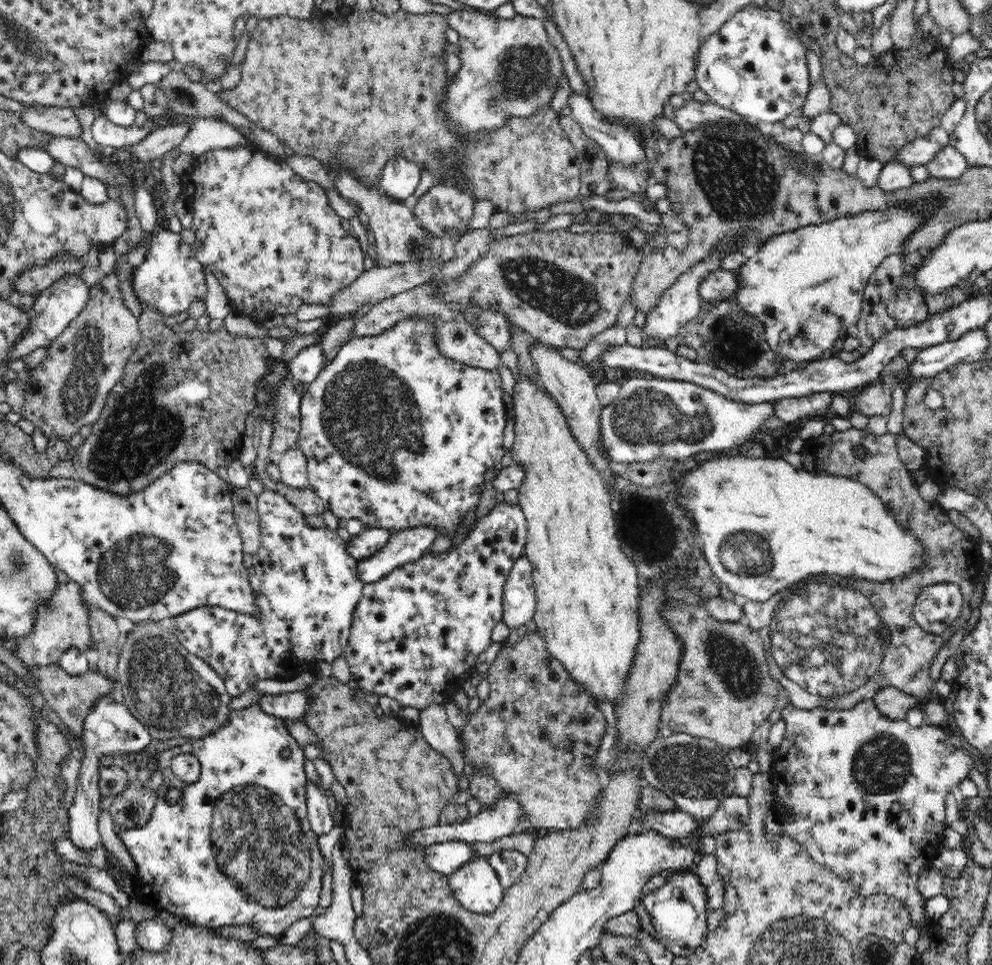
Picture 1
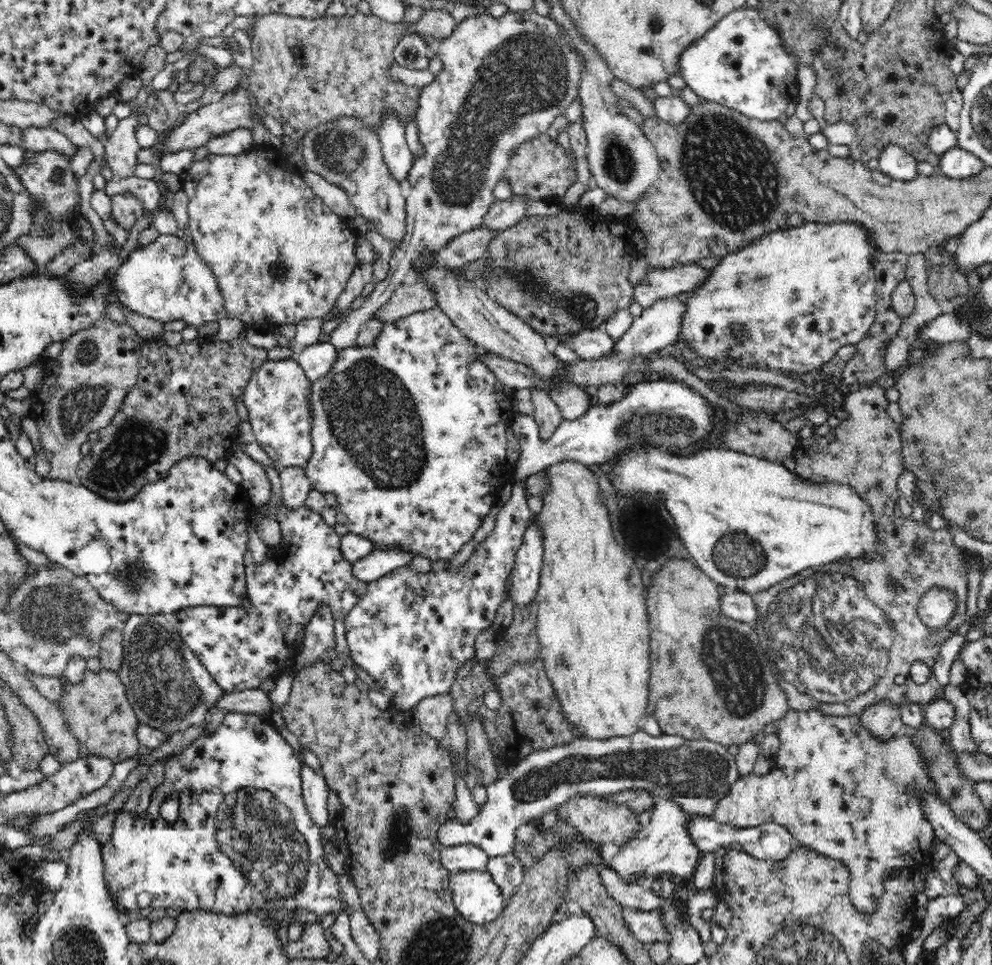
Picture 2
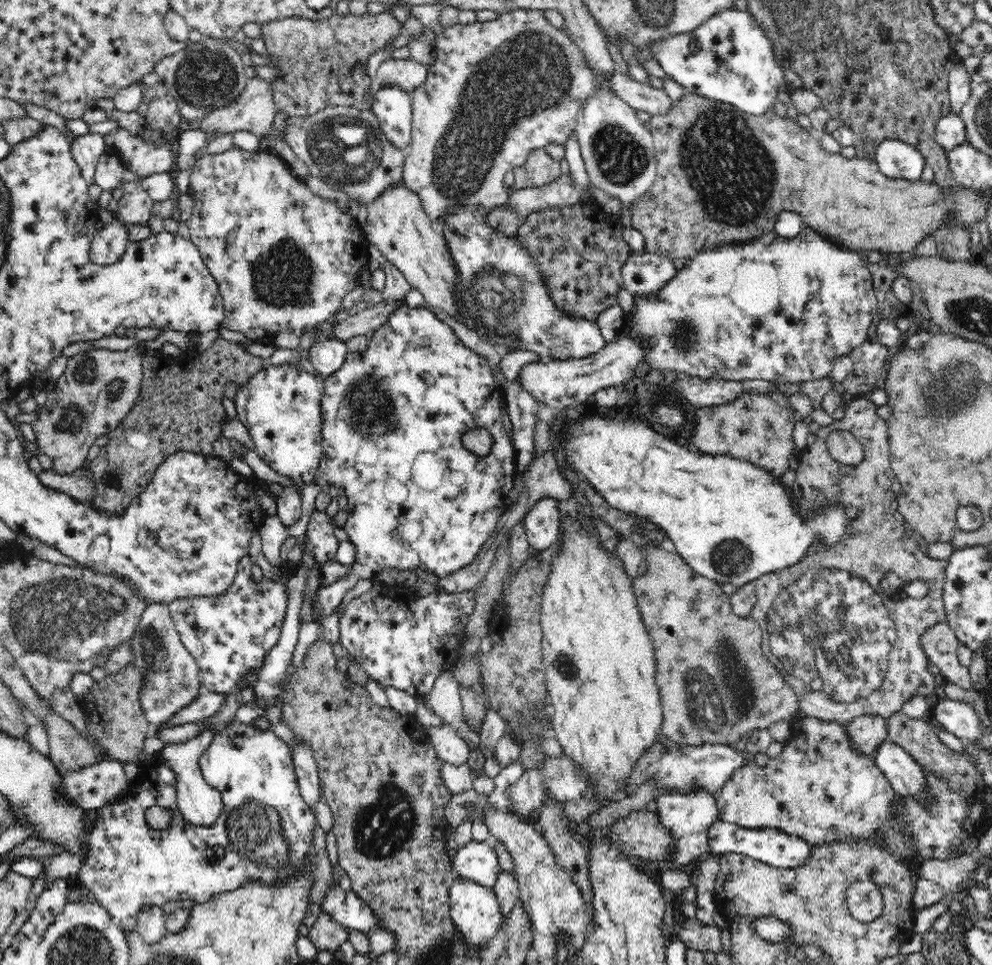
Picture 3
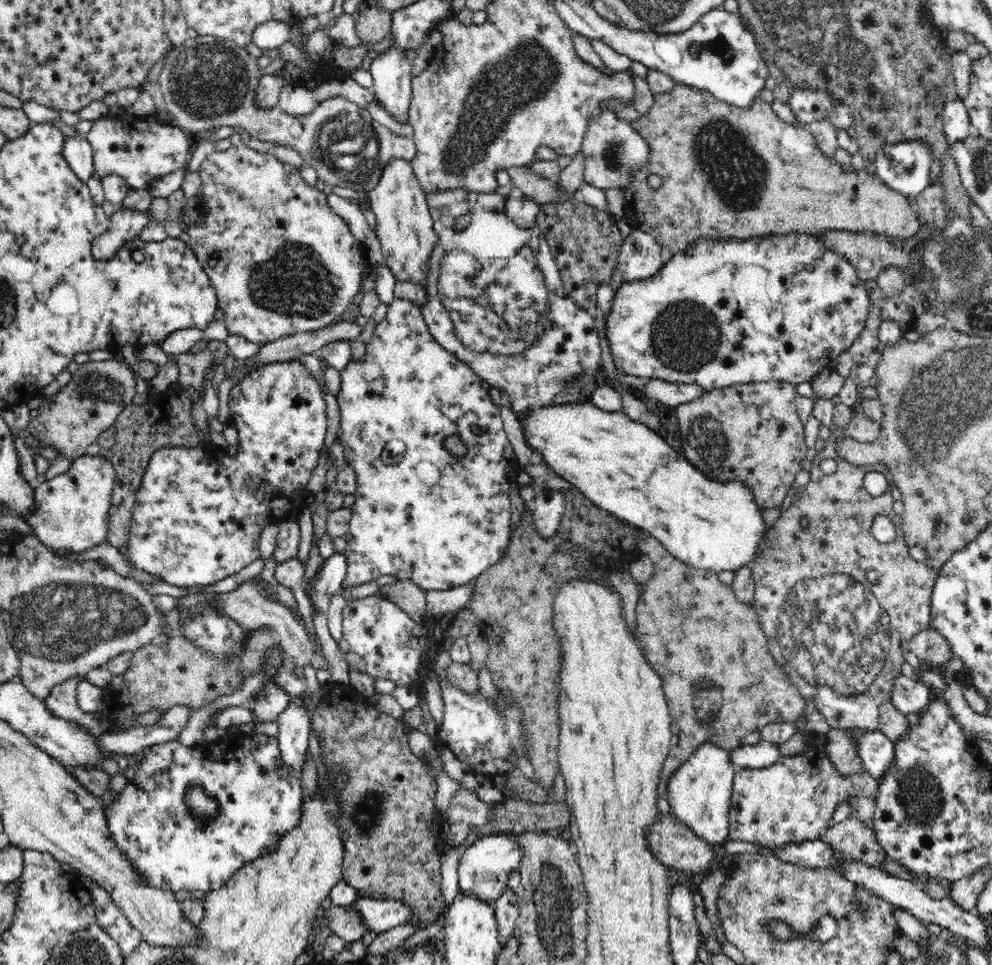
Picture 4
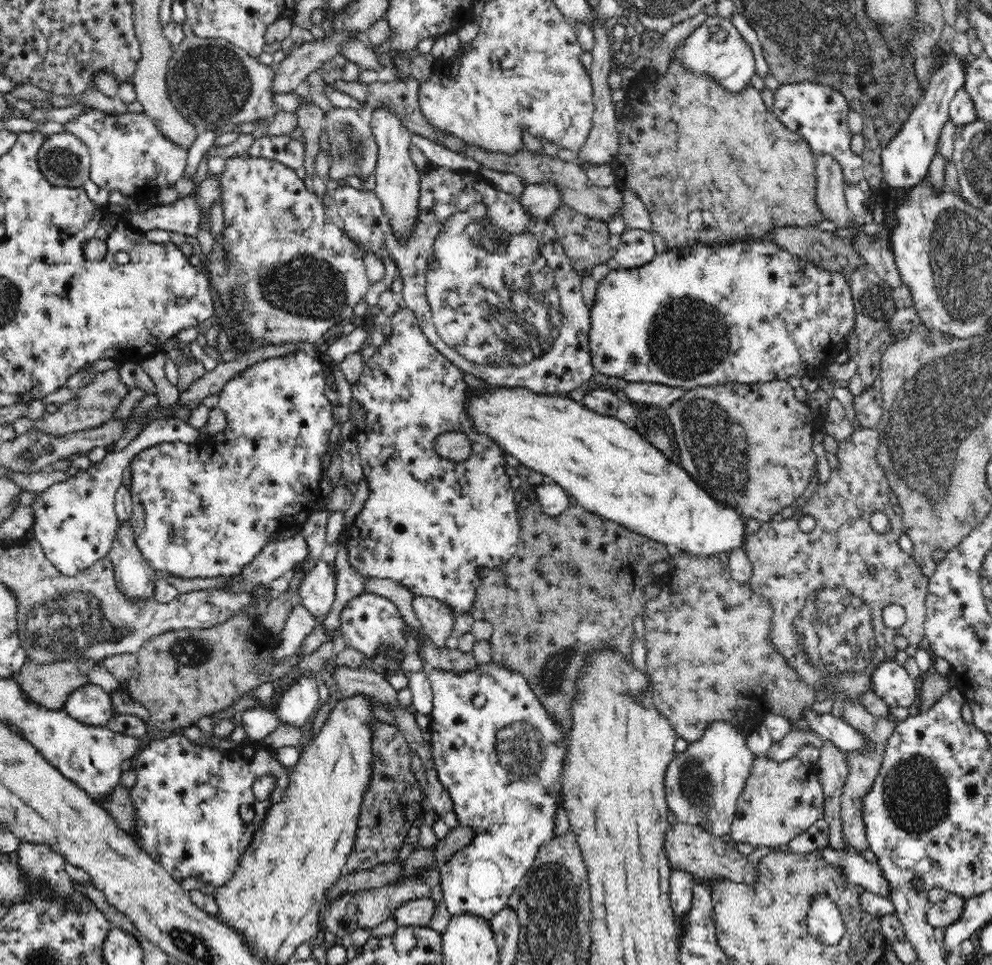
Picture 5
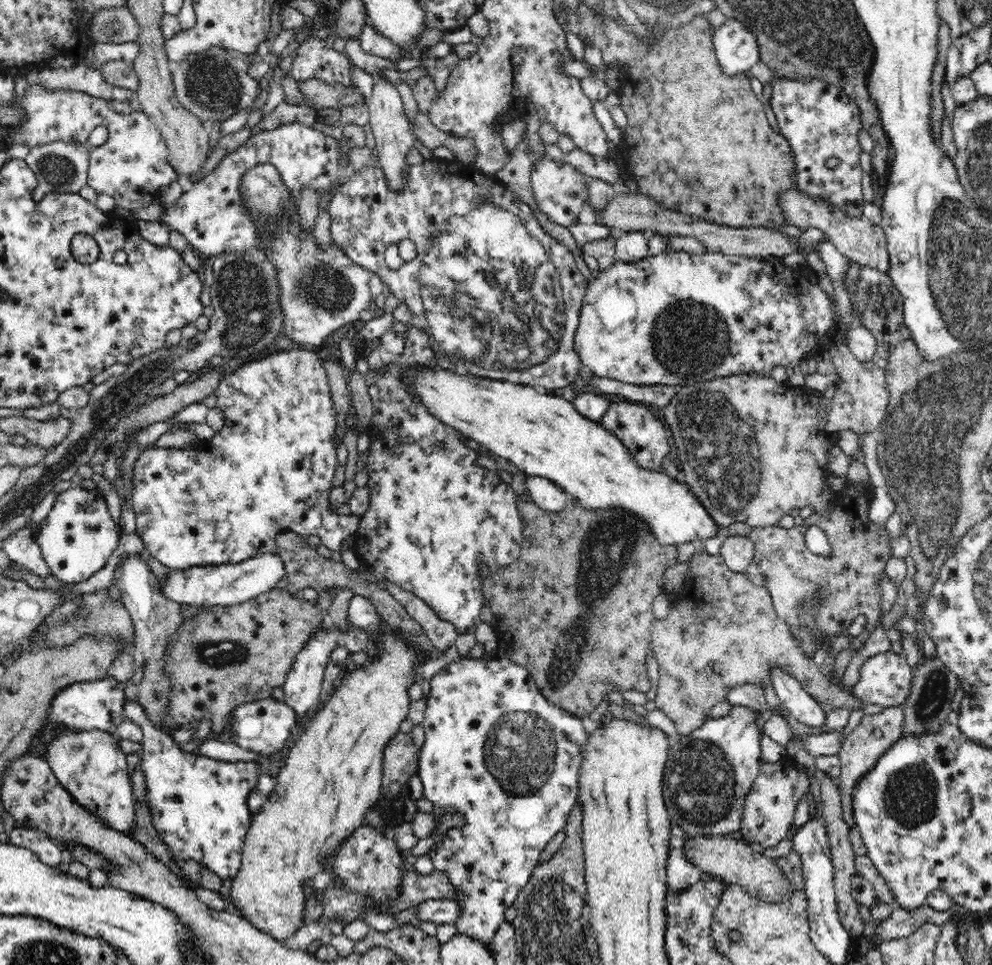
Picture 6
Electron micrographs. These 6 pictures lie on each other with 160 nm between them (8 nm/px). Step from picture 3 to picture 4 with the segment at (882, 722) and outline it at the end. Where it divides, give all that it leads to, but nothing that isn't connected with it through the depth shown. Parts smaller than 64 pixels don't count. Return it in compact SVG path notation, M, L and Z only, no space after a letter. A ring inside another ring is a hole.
M861 728L832 729L824 734L827 754L838 767L840 775L857 774L863 769L862 759L855 749L857 736L868 730Z

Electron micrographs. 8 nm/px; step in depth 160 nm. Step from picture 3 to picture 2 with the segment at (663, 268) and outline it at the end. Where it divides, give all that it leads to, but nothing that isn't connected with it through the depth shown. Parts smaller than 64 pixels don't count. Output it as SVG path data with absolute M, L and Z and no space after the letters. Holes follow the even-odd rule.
M695 264L665 269L648 268L646 276L633 286L634 301L644 310L661 299L694 290L708 275L709 270Z

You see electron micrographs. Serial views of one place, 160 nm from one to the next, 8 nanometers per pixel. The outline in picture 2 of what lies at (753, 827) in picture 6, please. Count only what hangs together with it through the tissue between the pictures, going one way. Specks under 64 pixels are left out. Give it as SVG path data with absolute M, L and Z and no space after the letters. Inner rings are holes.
M789 708L788 712L780 720L777 720L777 724L779 724L779 750L771 760L771 769L768 774L761 776L752 773L748 774L748 776L740 776L736 780L736 784L730 787L727 797L718 802L714 812L715 820L738 829L760 826L762 823L776 823L785 826L790 831L796 845L808 847L826 858L840 861L840 864L844 865L844 868L848 869L849 872L849 898L851 904L855 906L856 911L873 914L873 911L876 911L877 903L881 901L884 891L883 882L888 877L894 876L900 869L908 868L917 872L932 864L932 844L935 844L936 834L932 828L931 820L927 818L923 798L928 797L928 794L938 796L938 791L936 791L936 783L931 778L931 772L927 770L927 761L923 758L922 751L919 750L918 740L910 732L894 735L890 739L877 738L877 736L871 734L870 730L867 730L867 727L862 725L862 719L859 718L859 715L828 716L820 710L797 711Z

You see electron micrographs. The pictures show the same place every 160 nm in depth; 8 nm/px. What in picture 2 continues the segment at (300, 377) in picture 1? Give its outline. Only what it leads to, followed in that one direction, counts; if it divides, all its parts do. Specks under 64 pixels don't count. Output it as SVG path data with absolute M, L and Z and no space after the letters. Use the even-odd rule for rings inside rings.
M330 342L312 344L312 346L301 348L298 353L299 355L295 359L310 382L326 377L334 367L338 357L338 349Z

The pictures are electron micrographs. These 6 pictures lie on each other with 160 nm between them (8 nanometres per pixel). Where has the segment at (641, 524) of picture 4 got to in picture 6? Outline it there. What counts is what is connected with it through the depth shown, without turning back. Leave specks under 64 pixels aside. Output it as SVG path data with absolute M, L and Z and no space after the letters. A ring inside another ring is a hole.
M438 368L436 370L411 370L404 374L404 380L406 385L410 387L411 394L415 394L415 398L419 398L420 402L426 403L427 410L430 410L436 418L440 419L444 424L451 426L452 428L460 431L471 441L486 447L492 455L502 456L510 462L513 462L518 466L521 472L526 475L532 475L535 477L542 477L551 480L564 489L570 497L577 499L578 502L586 509L592 509L593 511L598 509L626 509L628 512L640 517L640 520L644 521L644 524L648 524L648 528L652 531L652 536L663 545L678 545L684 544L684 542L693 542L697 545L701 545L704 540L716 536L718 530L718 522L711 517L709 512L704 508L702 502L696 498L696 495L689 489L680 484L681 481L670 480L668 475L660 470L647 470L647 467L639 466L639 462L635 461L635 455L631 453L627 447L624 447L624 443L620 443L620 439L616 438L616 435L612 435L612 431L608 431L608 428L601 422L594 421L590 418L586 418L575 409L573 402L569 398L564 396L557 396L552 394L542 394L534 387L528 385L517 385L511 382L501 380L499 377L496 380L489 380L488 378L476 378L472 374L461 374L461 371L452 372L452 370L443 370Z

